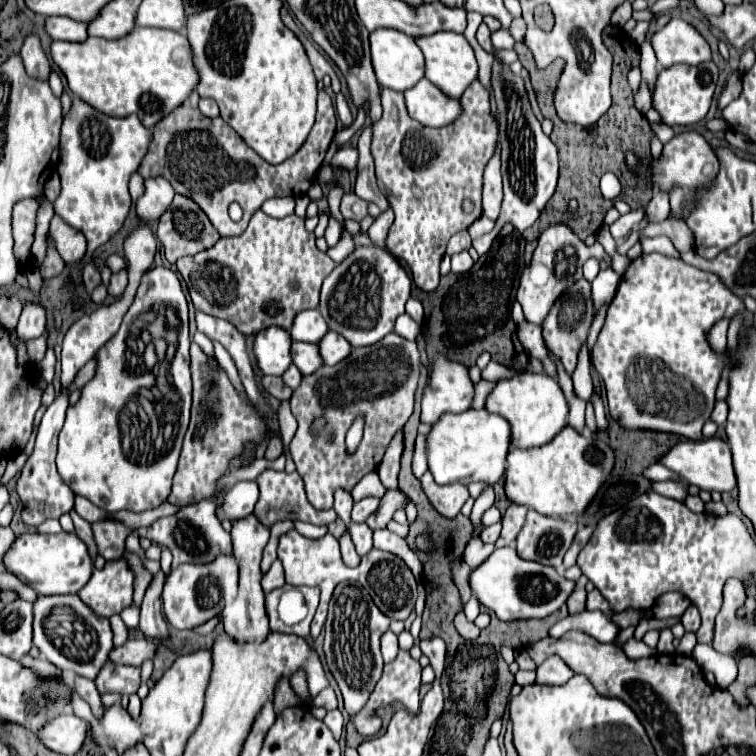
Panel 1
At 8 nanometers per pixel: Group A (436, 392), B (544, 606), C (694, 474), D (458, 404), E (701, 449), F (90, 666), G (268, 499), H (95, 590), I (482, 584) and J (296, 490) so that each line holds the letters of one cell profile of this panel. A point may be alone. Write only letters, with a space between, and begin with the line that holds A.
A D
B I
C E
F
G J
H

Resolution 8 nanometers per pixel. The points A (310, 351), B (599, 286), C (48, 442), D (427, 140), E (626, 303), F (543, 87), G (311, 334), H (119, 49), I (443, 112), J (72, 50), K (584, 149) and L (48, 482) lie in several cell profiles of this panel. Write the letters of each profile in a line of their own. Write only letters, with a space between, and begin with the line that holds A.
A
B
C L
D
E
F K
G
H J
I

